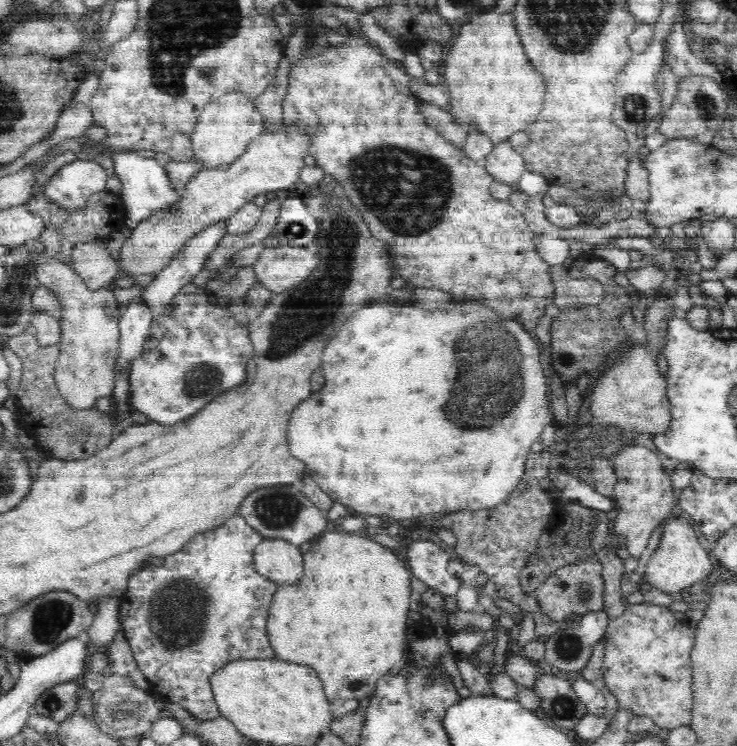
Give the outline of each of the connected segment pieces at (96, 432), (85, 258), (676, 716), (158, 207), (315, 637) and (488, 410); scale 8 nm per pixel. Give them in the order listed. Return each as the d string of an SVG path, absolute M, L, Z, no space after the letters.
M30 326L26 332L10 336L8 348L22 361L22 379L17 398L19 400L17 425L37 440L36 448L50 456L62 460L80 460L106 448L118 432L114 431L112 415L100 412L98 408L72 409L62 399L55 384L53 373L59 358L59 346L42 347Z
M104 242L78 243L71 257L77 275L90 290L111 286L121 274L119 262L112 258Z
M650 603L626 604L625 612L609 622L605 632L602 672L604 688L616 698L619 708L629 710L635 716L647 716L656 726L672 730L691 724L692 665L691 652L695 642L695 628L689 621L678 620L676 611L669 607Z
M119 152L109 155L114 162L114 172L122 183L121 198L126 206L124 218L126 231L135 229L142 220L148 220L152 215L168 214L181 198L183 189L173 188L168 172L154 158L145 157L141 152Z
M342 531L330 532L324 534L308 554L303 556L303 571L304 576L296 582L296 584L278 584L274 596L272 596L269 618L267 622L267 637L270 641L270 646L273 648L274 658L278 660L290 660L296 664L310 664L310 668L314 668L324 684L323 689L326 692L326 698L329 701L334 701L336 698L340 700L361 700L366 696L373 697L376 692L378 680L387 674L390 668L394 668L396 662L404 659L407 635L407 616L408 604L410 604L410 595L412 588L410 583L412 574L409 568L404 566L404 562L385 546L378 544L375 540L368 540L356 534L342 534Z
M389 292L375 299L347 318L346 324L334 340L328 342L322 352L322 370L326 384L320 392L312 394L306 404L300 404L290 416L288 428L289 452L306 463L310 476L333 502L352 508L358 516L372 515L392 517L400 524L412 525L432 514L458 512L458 509L482 510L506 500L518 487L525 474L525 464L531 453L530 446L538 441L544 426L553 424L552 410L548 410L548 386L543 365L540 364L540 348L536 337L513 317L501 317L496 310L480 300L452 300L452 308L440 310L421 309L416 306L399 306Z

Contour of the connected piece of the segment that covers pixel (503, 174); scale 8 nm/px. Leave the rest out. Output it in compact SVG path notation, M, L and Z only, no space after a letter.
M509 141L494 145L483 164L493 180L516 186L524 174L526 164L524 157L511 146Z

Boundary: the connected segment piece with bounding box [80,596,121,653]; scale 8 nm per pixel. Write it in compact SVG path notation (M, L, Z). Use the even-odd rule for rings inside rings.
M103 596L97 603L99 614L94 616L94 622L87 628L80 639L87 644L87 650L95 652L103 650L112 644L114 636L121 630L120 616L118 615L120 598Z

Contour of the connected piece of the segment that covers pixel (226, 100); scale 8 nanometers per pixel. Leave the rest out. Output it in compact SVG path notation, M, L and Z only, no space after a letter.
M228 92L216 100L206 104L192 136L193 155L191 160L201 162L203 168L218 168L222 164L232 164L238 156L246 152L248 144L251 144L259 136L264 128L264 116L257 111L257 103L248 93Z

